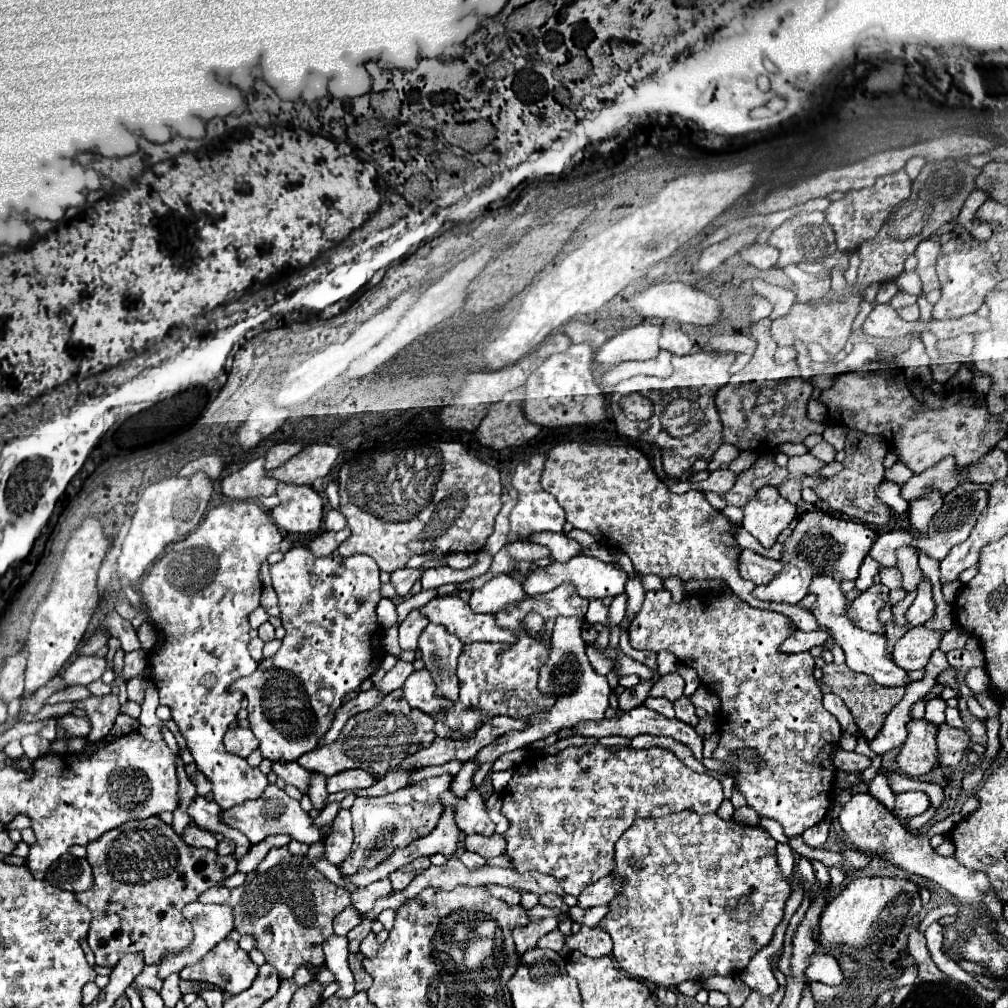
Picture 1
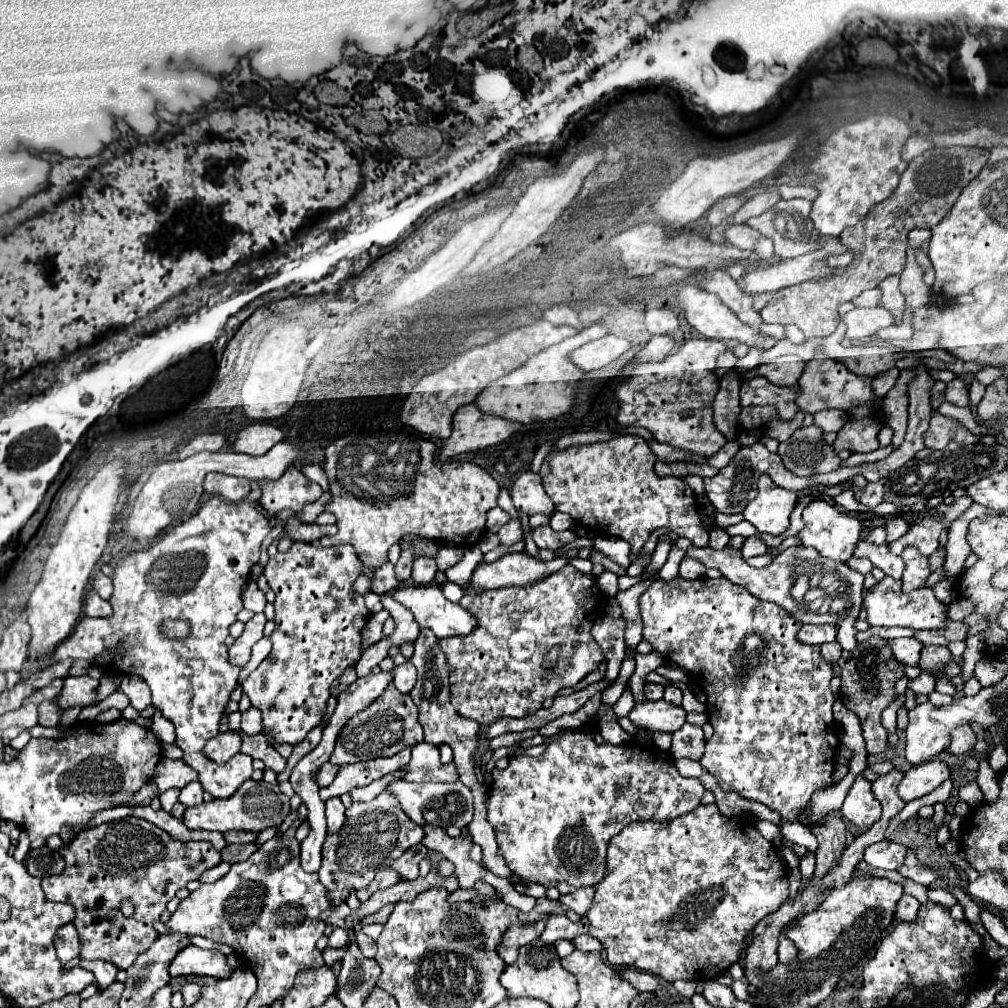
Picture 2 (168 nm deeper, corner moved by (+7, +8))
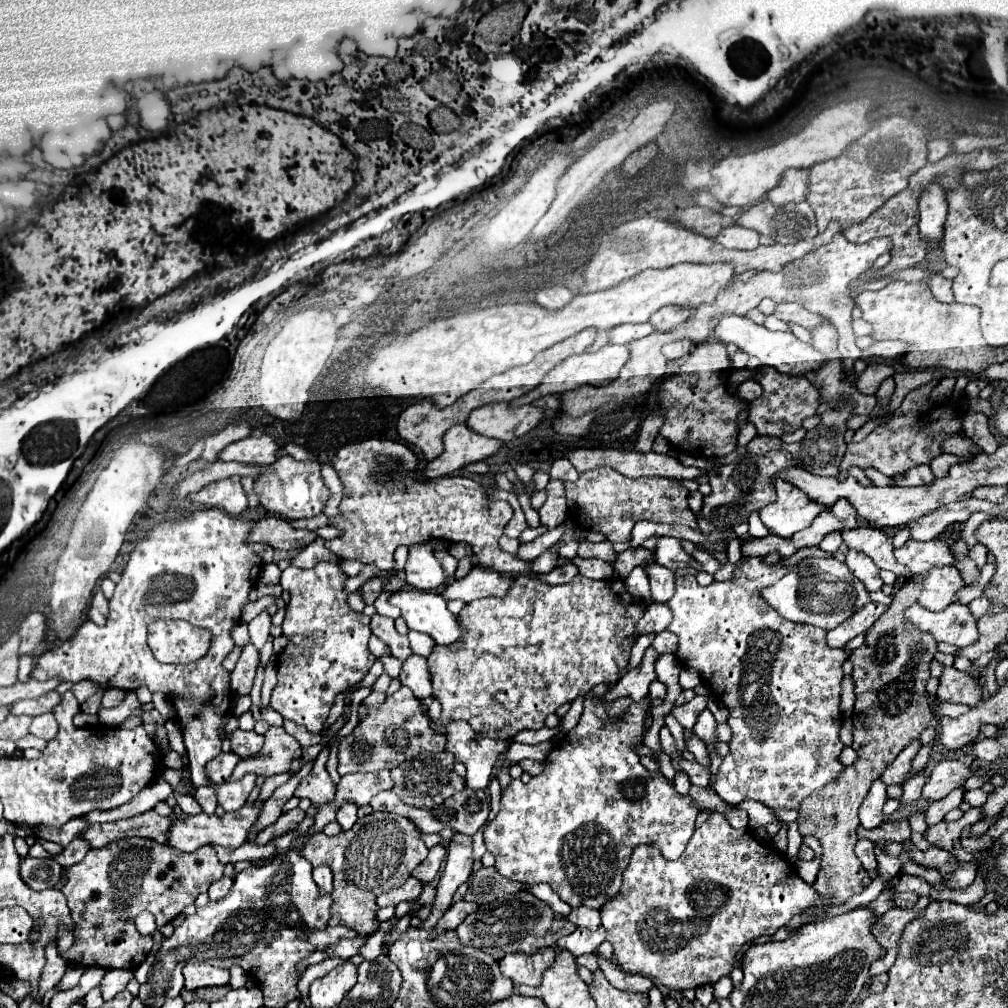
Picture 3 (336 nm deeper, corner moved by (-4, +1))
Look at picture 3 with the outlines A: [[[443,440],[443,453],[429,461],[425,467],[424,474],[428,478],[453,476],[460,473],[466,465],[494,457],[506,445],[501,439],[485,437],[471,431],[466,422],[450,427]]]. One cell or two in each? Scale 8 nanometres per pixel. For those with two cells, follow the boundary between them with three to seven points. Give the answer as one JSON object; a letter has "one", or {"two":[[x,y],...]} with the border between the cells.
{"A":"one"}

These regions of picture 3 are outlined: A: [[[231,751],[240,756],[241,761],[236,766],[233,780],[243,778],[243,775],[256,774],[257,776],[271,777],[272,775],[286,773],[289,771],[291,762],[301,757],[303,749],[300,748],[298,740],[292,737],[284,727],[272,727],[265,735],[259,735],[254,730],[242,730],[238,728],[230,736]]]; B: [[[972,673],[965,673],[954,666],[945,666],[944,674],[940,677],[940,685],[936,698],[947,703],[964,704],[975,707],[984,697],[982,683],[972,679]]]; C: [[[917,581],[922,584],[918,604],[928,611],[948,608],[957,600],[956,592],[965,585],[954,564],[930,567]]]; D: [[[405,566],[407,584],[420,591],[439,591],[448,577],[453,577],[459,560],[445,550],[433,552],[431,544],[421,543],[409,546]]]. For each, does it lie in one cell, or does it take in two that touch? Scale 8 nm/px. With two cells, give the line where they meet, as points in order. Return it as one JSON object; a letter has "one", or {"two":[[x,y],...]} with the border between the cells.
{"A":{"two":[[263,735],[263,746],[259,753],[241,758]]},"B":"one","C":"one","D":{"two":[[435,552],[434,555],[447,577]]}}

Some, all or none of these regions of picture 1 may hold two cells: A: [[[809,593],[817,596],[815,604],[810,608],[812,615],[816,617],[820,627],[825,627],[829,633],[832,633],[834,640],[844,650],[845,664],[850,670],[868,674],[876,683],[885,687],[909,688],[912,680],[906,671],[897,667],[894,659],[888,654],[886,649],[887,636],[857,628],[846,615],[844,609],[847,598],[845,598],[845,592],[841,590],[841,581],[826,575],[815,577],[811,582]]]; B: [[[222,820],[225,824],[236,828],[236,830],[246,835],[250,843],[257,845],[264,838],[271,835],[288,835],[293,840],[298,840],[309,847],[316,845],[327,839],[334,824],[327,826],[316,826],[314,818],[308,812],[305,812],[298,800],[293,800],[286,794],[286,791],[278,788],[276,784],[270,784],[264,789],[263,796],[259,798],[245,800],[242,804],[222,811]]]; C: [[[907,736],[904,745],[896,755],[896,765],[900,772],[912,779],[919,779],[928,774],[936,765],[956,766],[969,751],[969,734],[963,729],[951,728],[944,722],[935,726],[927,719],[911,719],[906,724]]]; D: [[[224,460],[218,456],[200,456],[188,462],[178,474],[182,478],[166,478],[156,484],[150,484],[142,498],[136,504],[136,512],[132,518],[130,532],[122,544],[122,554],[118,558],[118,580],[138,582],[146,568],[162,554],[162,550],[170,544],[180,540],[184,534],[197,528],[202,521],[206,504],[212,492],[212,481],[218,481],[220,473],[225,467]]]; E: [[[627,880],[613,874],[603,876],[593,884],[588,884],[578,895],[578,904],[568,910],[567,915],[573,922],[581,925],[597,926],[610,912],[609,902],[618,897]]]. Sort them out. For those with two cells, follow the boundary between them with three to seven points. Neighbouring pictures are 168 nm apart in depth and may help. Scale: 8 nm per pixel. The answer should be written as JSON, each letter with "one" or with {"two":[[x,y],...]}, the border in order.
{"A":"one","B":"one","C":{"two":[[937,726],[935,743],[936,761],[938,763]]},"D":{"two":[[182,478],[189,478],[197,472],[202,472],[211,481]]},"E":{"two":[[578,904],[582,907],[608,904]]}}

